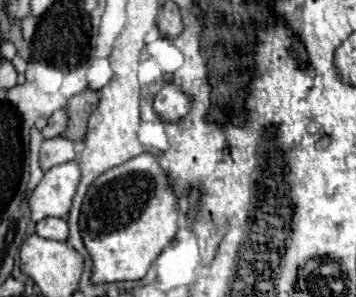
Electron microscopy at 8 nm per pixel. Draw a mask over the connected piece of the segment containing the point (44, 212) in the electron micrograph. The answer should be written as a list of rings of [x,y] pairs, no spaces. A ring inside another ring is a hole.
[[[68,161],[62,165],[56,165],[48,169],[30,195],[30,209],[32,209],[32,219],[42,221],[44,217],[66,217],[72,207],[72,197],[76,195],[76,185],[80,183],[80,167],[76,161]]]

